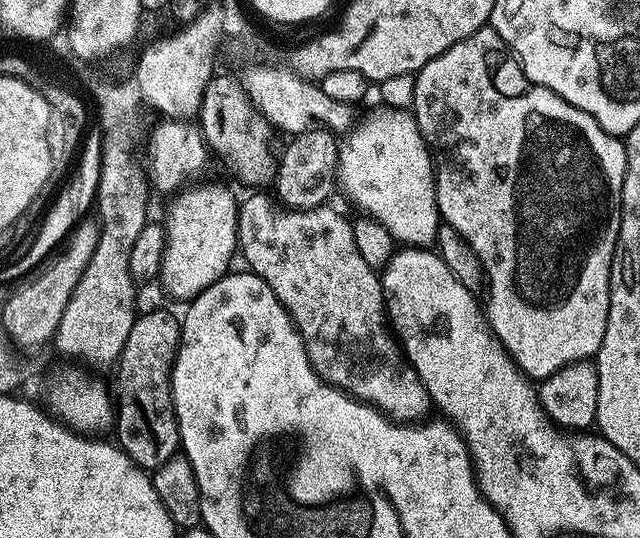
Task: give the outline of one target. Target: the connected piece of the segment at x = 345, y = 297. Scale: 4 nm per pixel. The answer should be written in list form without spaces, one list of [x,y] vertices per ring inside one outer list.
[[[267,193],[248,194],[251,196],[239,203],[237,251],[248,263],[244,264],[251,274],[264,279],[269,289],[273,289],[277,301],[286,309],[287,316],[299,331],[312,370],[328,386],[370,405],[400,425],[426,420],[427,410],[433,407],[431,398],[415,367],[389,330],[383,284],[377,272],[365,265],[357,249],[357,241],[353,241],[352,220],[334,211],[331,205],[292,211],[276,202],[270,194],[263,194]]]

